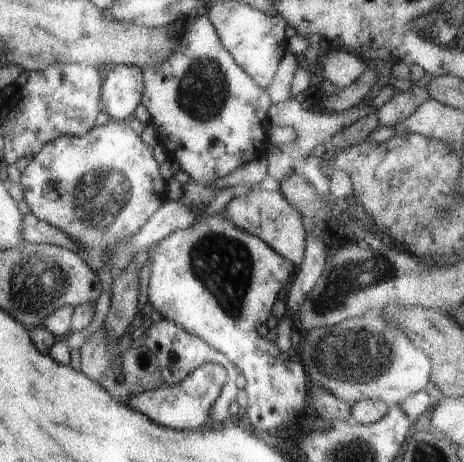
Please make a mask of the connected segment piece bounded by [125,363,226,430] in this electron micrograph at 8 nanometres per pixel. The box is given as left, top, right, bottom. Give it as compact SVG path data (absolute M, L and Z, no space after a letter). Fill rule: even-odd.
M205 363L194 368L177 384L161 383L151 390L128 396L125 404L127 408L147 416L159 426L167 426L175 430L183 430L183 428L191 430L191 428L199 428L207 423L209 409L225 381L226 372L221 365Z

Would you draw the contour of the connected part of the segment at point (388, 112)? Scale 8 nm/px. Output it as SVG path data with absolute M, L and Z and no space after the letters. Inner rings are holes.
M413 85L411 90L400 91L377 111L378 126L393 126L407 118L418 106L429 99L425 90Z

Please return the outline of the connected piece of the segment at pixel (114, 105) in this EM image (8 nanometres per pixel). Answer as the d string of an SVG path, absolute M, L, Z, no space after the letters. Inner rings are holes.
M133 65L115 66L111 72L107 72L105 80L102 80L100 88L100 110L108 114L109 119L116 121L132 118L133 110L139 106L144 78L141 69Z

